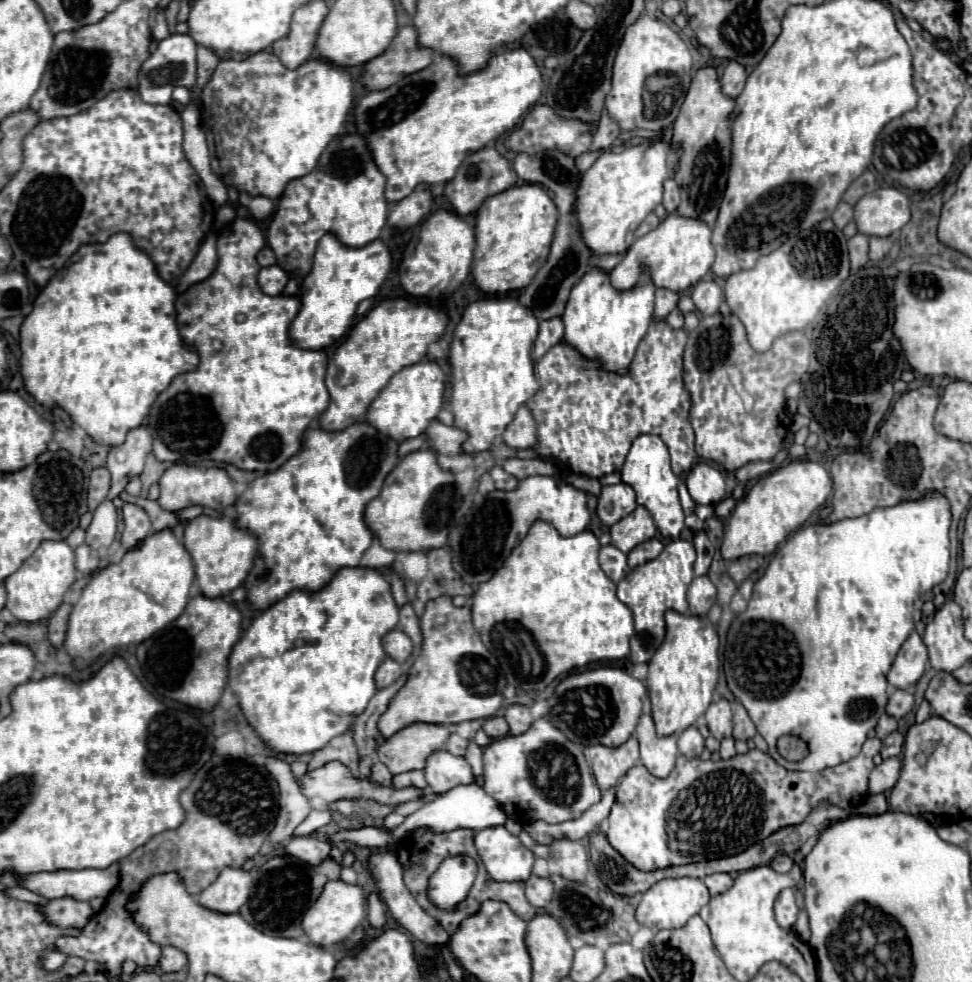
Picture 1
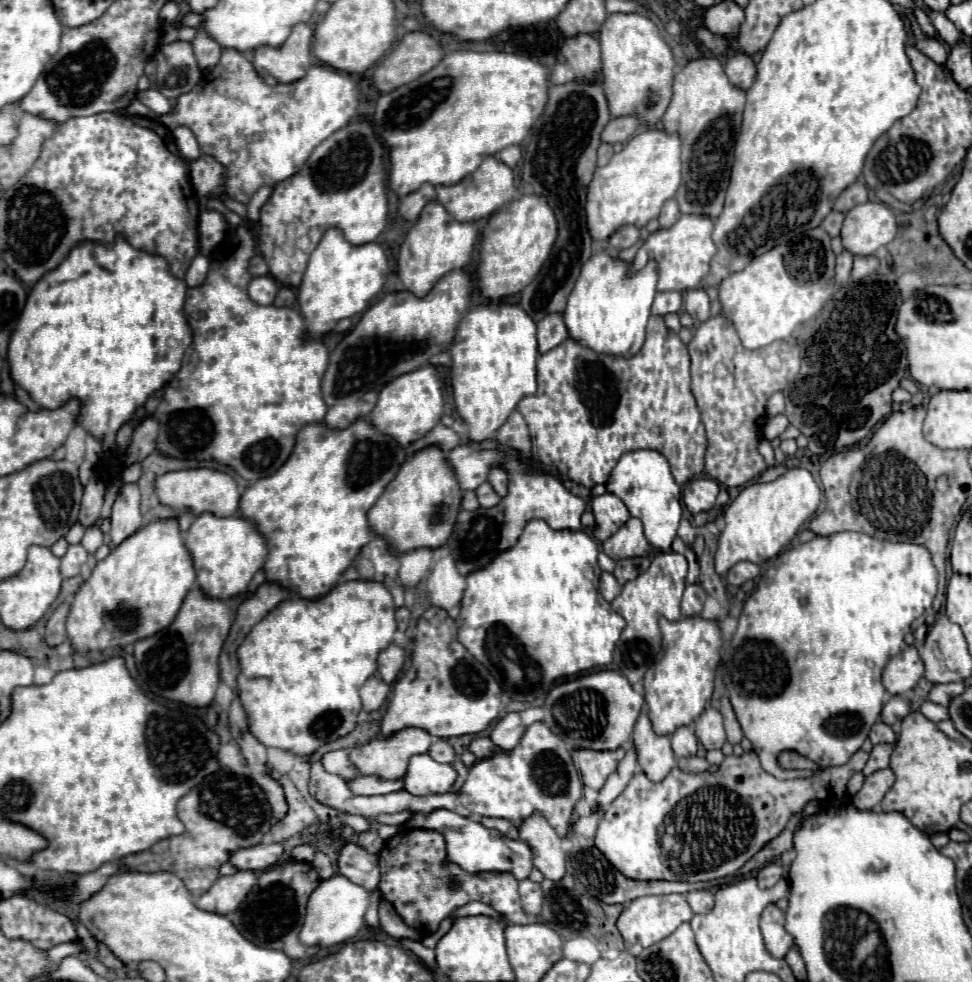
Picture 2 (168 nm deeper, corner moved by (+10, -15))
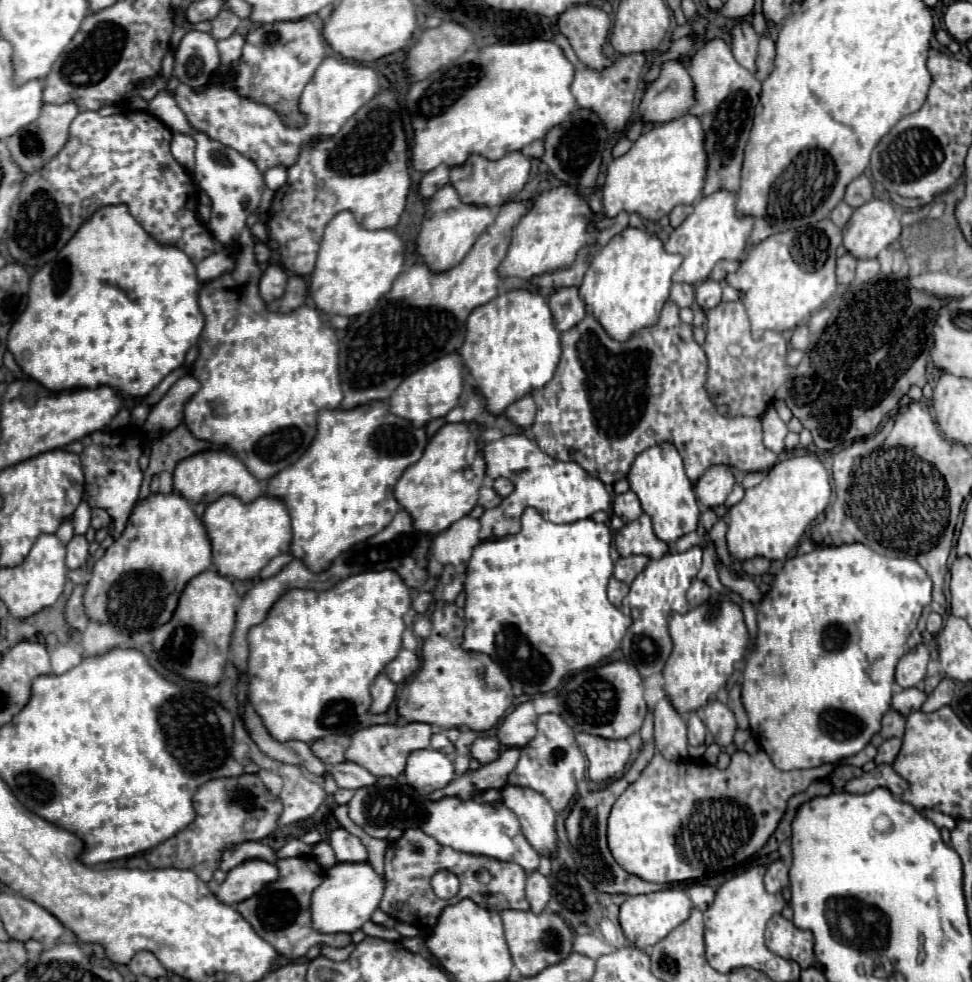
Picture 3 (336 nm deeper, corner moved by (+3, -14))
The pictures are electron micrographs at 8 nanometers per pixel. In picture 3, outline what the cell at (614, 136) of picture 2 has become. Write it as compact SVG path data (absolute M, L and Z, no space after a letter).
M679 59L665 61L659 77L645 91L637 119L643 123L667 123L681 117L695 103L693 81Z

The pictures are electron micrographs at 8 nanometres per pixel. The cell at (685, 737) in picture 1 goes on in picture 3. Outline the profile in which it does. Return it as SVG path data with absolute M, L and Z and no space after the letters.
M689 713L687 715L687 741L689 741L689 745L693 745L693 747L703 745L705 735L707 735L707 729L705 729L703 721L697 717L697 713Z

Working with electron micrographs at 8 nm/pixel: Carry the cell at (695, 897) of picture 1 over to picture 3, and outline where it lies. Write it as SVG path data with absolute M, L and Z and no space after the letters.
M667 889L667 891L657 891L657 893L647 893L647 895L635 895L627 897L625 903L621 905L619 921L625 937L635 945L635 947L649 947L655 945L657 941L665 939L675 927L685 923L691 915L691 899L687 899L687 893L683 889Z

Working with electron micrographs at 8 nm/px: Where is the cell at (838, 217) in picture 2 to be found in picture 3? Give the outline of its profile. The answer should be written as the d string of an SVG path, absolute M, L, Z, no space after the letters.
M841 201L839 207L835 207L835 211L831 211L831 221L833 221L837 227L845 227L845 223L847 223L849 217L851 217L851 213L853 213L853 209L847 207L845 201Z

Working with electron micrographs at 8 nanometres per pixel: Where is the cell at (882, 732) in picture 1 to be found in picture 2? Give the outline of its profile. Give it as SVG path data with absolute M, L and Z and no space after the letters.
M876 722L872 726L872 730L870 730L870 740L872 740L872 744L882 744L882 742L894 744L896 742L896 734L894 734L894 730L888 724Z

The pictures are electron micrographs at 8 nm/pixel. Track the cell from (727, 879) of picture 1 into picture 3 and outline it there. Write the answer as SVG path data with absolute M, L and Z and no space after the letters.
M691 885L689 887L689 897L691 897L695 909L705 911L713 903L715 891L711 887L707 887L707 885Z

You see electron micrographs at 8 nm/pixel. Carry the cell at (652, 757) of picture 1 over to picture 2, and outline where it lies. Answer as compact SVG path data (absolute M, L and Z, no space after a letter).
M642 712L638 716L632 742L638 748L638 762L642 770L648 774L650 780L660 782L674 766L676 756L670 746L668 736L656 736L652 730L652 722L648 718L648 712Z

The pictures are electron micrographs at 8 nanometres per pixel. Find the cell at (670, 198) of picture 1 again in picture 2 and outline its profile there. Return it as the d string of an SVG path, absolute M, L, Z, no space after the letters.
M672 198L672 200L668 200L668 202L664 204L664 208L662 208L660 216L658 216L658 222L660 222L662 228L670 228L678 218L680 218L680 208L678 208L676 200Z

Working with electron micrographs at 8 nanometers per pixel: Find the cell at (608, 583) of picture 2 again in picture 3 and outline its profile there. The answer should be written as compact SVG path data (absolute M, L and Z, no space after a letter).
M615 577L609 579L609 587L607 587L607 595L609 595L609 601L615 605L615 607L621 607L621 601L623 597L629 593L629 587L623 583L623 581L617 581Z

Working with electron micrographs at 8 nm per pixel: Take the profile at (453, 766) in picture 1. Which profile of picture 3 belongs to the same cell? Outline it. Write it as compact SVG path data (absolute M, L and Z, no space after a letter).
M421 749L407 757L405 777L421 795L431 795L433 791L443 789L455 777L455 769L447 755L435 749Z

